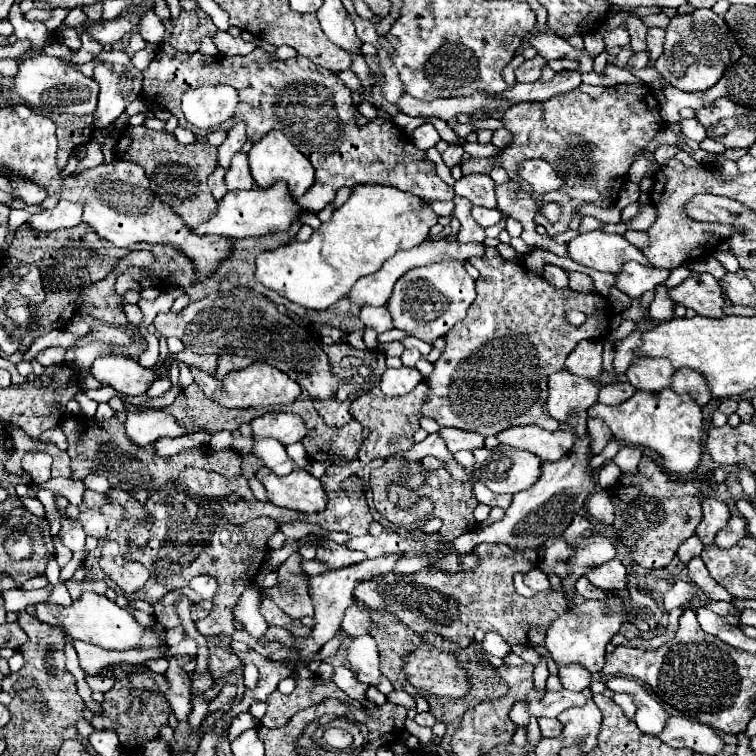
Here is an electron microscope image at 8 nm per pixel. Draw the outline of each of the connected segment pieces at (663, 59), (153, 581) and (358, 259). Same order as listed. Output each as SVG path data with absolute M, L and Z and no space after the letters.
M696 9L690 15L680 15L670 21L666 27L664 53L654 63L656 71L676 89L696 93L706 91L722 77L724 69L742 57L740 45L734 35L728 31L722 15L716 15L712 9Z
M184 469L176 479L170 479L148 497L146 511L154 517L154 533L148 541L148 547L132 553L132 559L140 561L150 571L146 585L132 593L134 599L156 603L168 591L186 587L186 583L196 575L212 575L218 579L218 593L210 619L200 623L202 635L234 633L232 609L238 603L242 591L258 575L266 557L266 541L278 529L270 517L258 517L242 525L226 523L228 519L222 513L220 501L230 493L250 493L246 477L238 475L234 479L226 479L204 469Z
M362 183L352 187L348 201L332 213L328 223L322 223L320 229L312 233L310 241L294 241L288 247L260 253L256 257L256 279L306 309L328 309L340 301L360 277L376 273L396 251L416 247L416 243L428 239L430 227L436 223L438 215L430 203L420 201L412 193L390 185Z

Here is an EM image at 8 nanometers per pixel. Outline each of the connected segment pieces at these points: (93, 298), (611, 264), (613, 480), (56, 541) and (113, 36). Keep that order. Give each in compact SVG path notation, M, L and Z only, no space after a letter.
M106 277L102 281L96 281L96 283L80 289L78 307L92 305L92 311L90 311L92 317L96 317L108 325L114 325L114 327L126 327L128 319L126 319L124 311L116 313L122 309L122 299L116 293L114 283L116 283L116 277L114 279Z
M590 231L580 233L568 243L568 257L584 267L616 273L626 261L638 261L648 265L648 259L642 251L630 245L622 235L604 233L604 231Z
M608 461L598 471L598 485L602 489L610 489L610 487L614 487L618 483L618 477L620 477L620 467L614 461Z
M59 537L53 538L53 544L57 551L57 556L58 556L58 557L56 557L57 562L58 562L60 568L63 568L71 560L73 554L69 549L67 549L62 544Z
M114 19L114 21L96 21L92 25L88 25L88 33L94 41L98 41L102 47L104 45L114 45L116 41L122 39L122 35L126 35L130 31L130 19Z

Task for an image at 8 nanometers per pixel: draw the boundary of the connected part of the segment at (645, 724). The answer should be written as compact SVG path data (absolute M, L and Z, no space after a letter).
M612 677L606 681L606 685L614 693L632 695L632 699L638 707L634 721L640 727L640 731L644 731L648 735L658 735L664 729L664 719L668 719L670 715L662 709L662 705L652 695L648 695L648 691L642 689L640 683L632 681L632 679L624 679L624 677Z

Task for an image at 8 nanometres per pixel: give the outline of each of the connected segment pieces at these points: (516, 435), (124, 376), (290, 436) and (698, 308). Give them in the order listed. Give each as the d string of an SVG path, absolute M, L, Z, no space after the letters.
M522 425L522 427L510 427L508 431L500 431L496 439L502 445L510 445L522 451L530 451L538 455L542 461L558 461L562 459L574 445L576 437L570 431L546 431L538 425Z
M126 355L96 357L92 363L92 375L98 381L110 383L122 395L144 395L158 379L158 373L142 367L136 359Z
M266 413L262 417L252 419L250 427L252 427L254 439L272 437L272 439L280 441L282 445L302 441L302 437L306 435L304 421L292 413Z
M710 273L690 275L686 281L682 281L676 289L670 291L670 299L678 305L692 307L698 315L724 317L722 289Z

